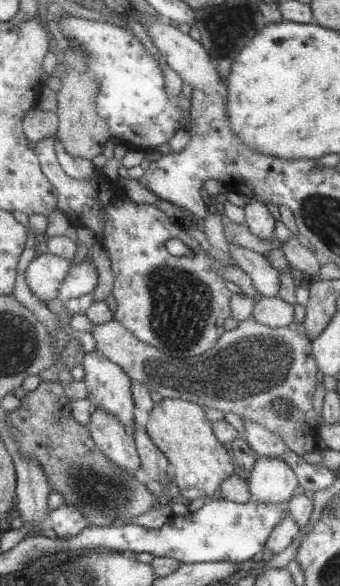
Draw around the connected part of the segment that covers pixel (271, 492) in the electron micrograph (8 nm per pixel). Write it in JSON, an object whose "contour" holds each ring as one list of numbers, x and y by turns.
{"contour":[[256,457,247,478,252,498,264,503,288,502,298,487,295,473,288,463,276,457]]}

